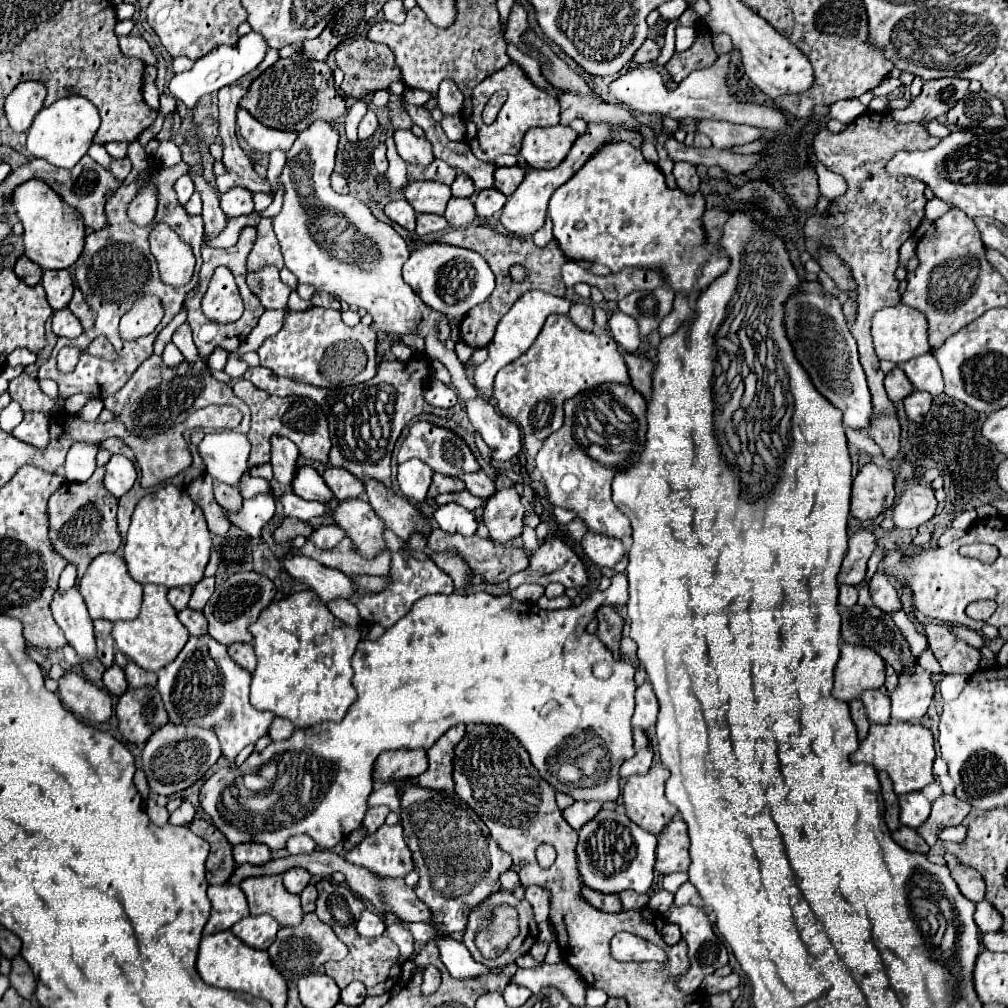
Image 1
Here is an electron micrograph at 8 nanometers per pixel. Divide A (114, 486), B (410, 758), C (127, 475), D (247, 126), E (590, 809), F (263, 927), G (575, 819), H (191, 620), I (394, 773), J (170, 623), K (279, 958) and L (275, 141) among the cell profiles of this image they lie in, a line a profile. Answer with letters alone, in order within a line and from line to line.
A C
B I
D L
E G
F
H
J
K

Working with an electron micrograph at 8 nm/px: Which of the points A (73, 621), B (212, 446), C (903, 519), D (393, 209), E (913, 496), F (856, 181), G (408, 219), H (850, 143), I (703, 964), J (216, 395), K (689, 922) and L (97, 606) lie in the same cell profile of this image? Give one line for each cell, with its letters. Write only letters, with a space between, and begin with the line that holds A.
A
B
C E
D G
F H
I K
J
L

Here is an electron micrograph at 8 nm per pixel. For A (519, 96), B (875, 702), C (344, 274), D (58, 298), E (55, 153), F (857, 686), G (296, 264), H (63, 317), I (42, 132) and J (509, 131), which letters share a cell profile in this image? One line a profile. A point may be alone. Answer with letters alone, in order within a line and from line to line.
A J
B
C G
D
E I
F
H

